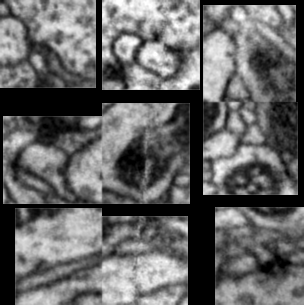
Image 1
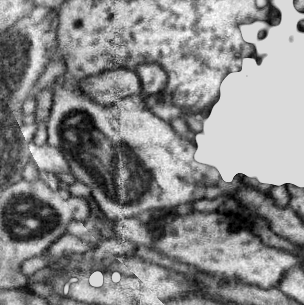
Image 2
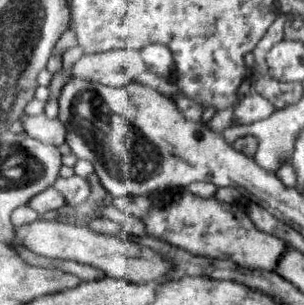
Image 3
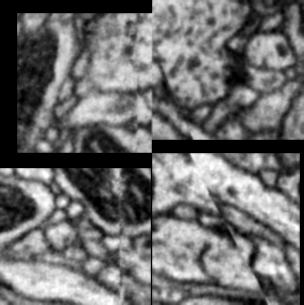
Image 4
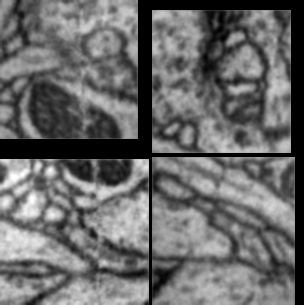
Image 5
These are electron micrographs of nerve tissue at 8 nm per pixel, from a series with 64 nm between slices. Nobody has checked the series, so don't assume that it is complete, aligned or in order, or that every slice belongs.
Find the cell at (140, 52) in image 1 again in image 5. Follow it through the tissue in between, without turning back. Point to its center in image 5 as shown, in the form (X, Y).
(39, 58)

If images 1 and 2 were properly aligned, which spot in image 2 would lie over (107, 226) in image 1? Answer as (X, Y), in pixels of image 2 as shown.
(154, 227)

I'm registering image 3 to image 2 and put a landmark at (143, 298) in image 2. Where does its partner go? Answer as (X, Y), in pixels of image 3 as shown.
(128, 256)

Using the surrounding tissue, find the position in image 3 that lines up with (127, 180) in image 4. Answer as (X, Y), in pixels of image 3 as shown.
(134, 140)

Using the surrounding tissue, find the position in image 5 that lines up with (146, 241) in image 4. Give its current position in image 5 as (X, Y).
(123, 202)

